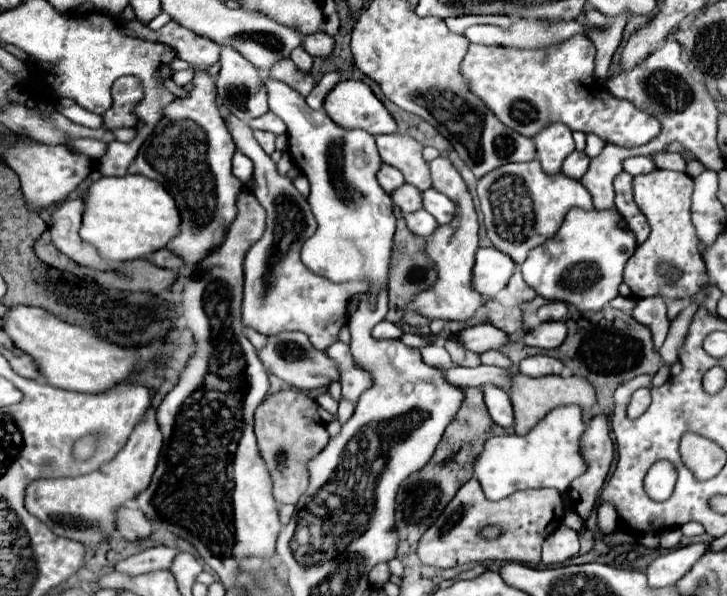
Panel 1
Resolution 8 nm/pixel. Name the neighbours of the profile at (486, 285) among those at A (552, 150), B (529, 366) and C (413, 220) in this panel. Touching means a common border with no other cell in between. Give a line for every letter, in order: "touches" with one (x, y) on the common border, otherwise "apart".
A: apart
B: apart
C: apart

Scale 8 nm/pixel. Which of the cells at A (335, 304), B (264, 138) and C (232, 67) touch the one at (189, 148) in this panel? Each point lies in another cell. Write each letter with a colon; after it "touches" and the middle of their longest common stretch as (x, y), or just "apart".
A: touches (228, 130)
B: apart
C: touches (216, 93)

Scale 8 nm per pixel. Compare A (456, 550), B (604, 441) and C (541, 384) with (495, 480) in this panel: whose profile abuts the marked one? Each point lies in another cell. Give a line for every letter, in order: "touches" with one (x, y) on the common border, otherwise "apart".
A: touches (515, 491)
B: touches (581, 456)
C: touches (549, 412)

